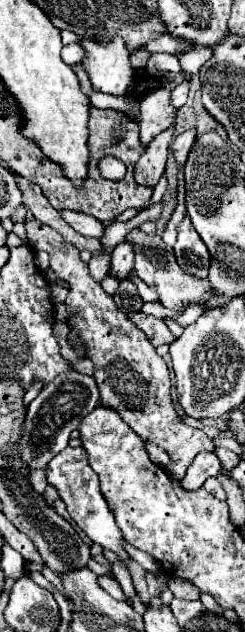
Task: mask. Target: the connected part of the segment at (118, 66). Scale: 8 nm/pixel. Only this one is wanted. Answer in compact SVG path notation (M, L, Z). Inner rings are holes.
M62 31L62 45L70 45L70 43L80 43L84 53L86 53L84 59L82 59L82 67L90 77L92 89L96 87L96 91L100 91L100 93L115 96L126 94L128 85L133 82L133 72L130 53L128 53L122 37L110 37L108 41L96 41L96 39L80 37L78 33L72 33L72 31Z

